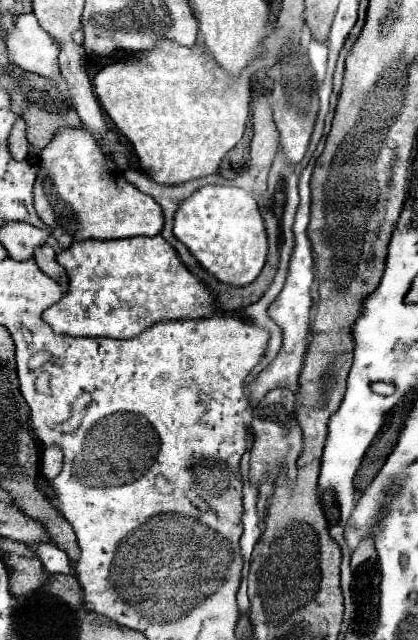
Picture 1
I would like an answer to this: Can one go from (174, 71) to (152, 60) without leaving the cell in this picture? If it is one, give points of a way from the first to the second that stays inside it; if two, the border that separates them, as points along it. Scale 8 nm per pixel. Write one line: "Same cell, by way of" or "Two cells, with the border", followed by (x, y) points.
Same cell, by way of (172, 75)

